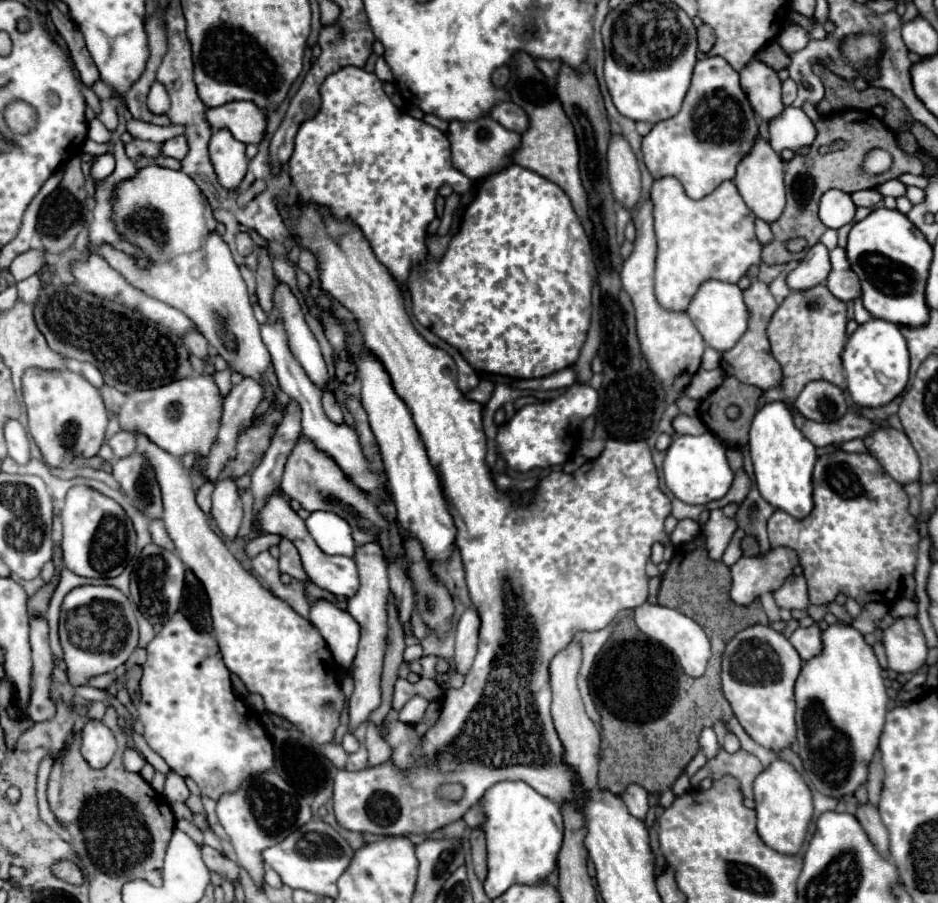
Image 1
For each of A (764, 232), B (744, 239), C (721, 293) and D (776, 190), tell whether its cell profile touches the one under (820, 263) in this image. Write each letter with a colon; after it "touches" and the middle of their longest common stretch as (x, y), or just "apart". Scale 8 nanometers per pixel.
A: apart
B: apart
C: apart
D: apart

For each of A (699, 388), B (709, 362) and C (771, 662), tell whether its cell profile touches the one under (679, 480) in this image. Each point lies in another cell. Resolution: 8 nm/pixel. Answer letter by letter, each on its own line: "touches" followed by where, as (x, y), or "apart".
A: apart
B: apart
C: apart

